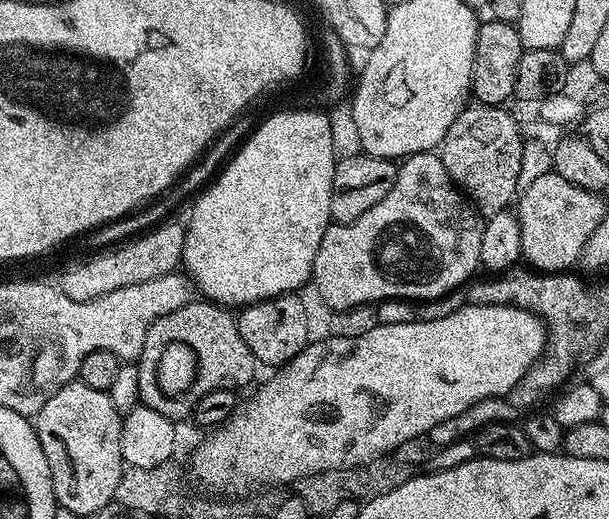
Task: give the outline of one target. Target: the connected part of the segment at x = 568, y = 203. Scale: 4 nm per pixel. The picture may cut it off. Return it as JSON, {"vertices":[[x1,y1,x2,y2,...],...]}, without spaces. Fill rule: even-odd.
{"vertices":[[551,172,540,176,540,180,536,180,536,184,532,184,526,190,521,191,520,197,516,202,516,213,518,215,518,223,520,224,520,240,522,241,522,258,525,261,530,261,527,263,531,267,537,268,542,272,549,271,551,268,562,272,567,268,573,267,577,263,582,245,588,240,592,229,592,219,590,220,589,212,582,210,581,204,574,202,572,195,561,194,558,191,567,189,567,186,568,184,563,178]]}

